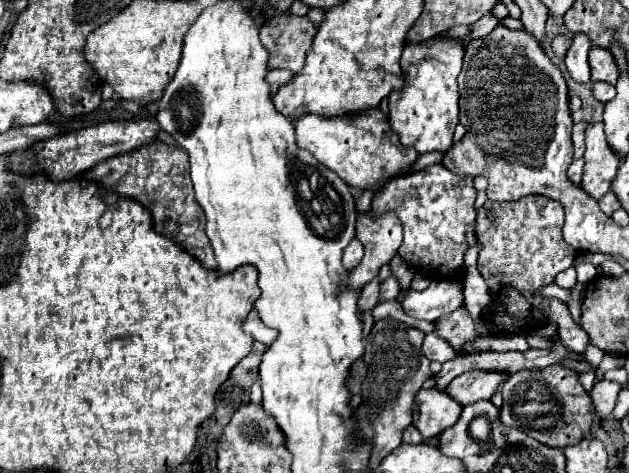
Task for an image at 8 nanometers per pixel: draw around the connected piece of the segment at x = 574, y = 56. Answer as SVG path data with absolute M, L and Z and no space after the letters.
M579 33L579 35L577 35L577 45L571 45L571 49L567 51L565 65L567 65L569 75L571 75L577 83L589 83L589 81L591 81L589 63L587 63L589 49L591 49L589 39L587 39L583 33Z

